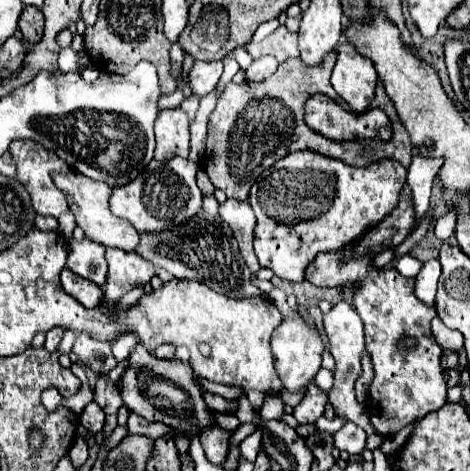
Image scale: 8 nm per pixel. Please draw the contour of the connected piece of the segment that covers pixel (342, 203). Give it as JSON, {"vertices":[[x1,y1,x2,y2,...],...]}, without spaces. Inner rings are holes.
{"vertices":[[299,151,281,159,281,169,283,161,285,161,285,173,289,173,287,177,299,177,295,183,289,179,289,183,283,185,283,189,293,189,293,191,283,191,281,195,249,195,249,203,257,215,255,255,261,267,273,269,275,275,285,281,303,281,305,269,317,253,337,251,345,243,361,237,369,227,383,221,383,217,397,207,399,191,405,185,407,177,407,169,393,159,381,159,365,167,355,167,313,151]]}

